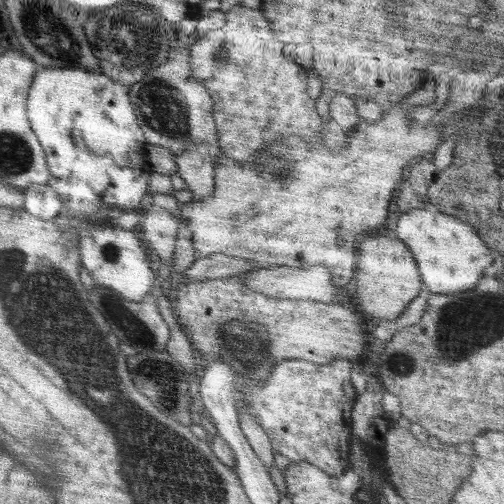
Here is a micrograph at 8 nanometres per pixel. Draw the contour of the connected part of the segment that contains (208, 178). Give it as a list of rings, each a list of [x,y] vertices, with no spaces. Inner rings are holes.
[[[194,145],[176,155],[178,175],[184,179],[186,188],[192,192],[192,200],[199,201],[215,189],[215,164],[208,145]]]

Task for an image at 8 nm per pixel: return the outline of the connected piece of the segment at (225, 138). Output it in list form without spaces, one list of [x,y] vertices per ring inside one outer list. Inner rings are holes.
[[[240,4],[227,10],[225,17],[224,26],[199,36],[195,44],[188,46],[192,77],[208,89],[213,101],[213,122],[223,153],[234,161],[244,162],[250,160],[262,144],[268,144],[276,138],[321,138],[323,118],[314,108],[314,100],[306,92],[306,74],[302,72],[302,66],[296,70],[296,64],[284,56],[284,44],[276,38],[261,10]]]

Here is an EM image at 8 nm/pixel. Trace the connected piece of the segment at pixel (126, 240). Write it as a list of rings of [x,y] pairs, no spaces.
[[[80,218],[71,227],[75,225],[79,225],[76,230],[79,230],[80,237],[80,262],[93,280],[130,302],[144,300],[144,296],[153,290],[156,267],[154,262],[146,259],[149,250],[141,236],[124,228],[95,226],[87,223],[85,218]]]

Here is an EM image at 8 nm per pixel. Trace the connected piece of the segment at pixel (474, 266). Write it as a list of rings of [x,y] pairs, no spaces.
[[[430,205],[403,212],[397,222],[396,236],[414,254],[422,282],[434,294],[450,294],[454,290],[468,290],[476,286],[484,278],[484,270],[495,259],[492,250],[468,222],[444,214]]]

